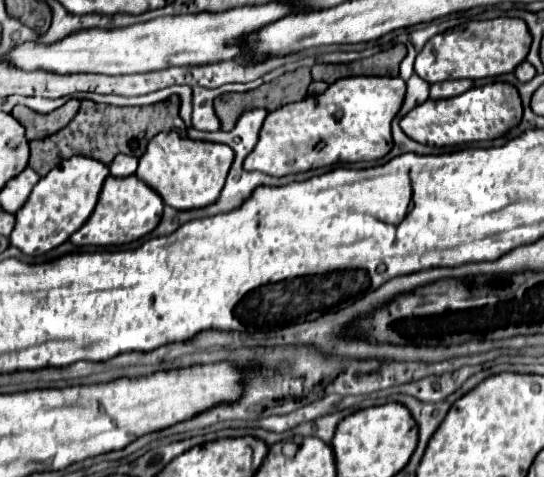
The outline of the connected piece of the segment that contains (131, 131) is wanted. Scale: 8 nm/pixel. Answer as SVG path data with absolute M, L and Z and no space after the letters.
M84 99L80 105L80 111L64 129L60 129L50 137L30 141L30 167L40 177L44 177L60 161L70 159L74 155L92 157L106 165L110 165L118 153L142 157L148 141L154 135L158 135L160 131L170 133L176 129L178 129L178 135L186 137L186 127L178 115L178 107L172 105L170 101L148 105L148 107L116 107L116 105L104 105L104 103L94 103Z

